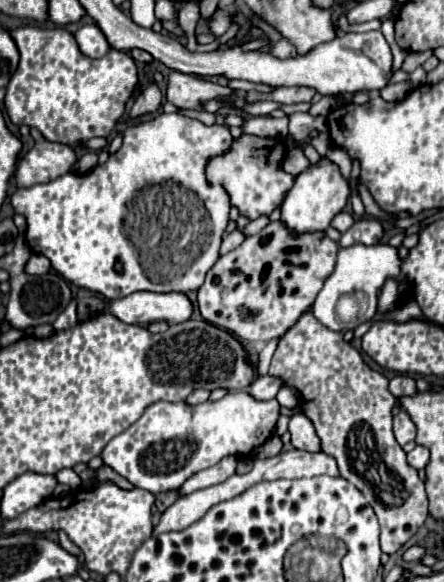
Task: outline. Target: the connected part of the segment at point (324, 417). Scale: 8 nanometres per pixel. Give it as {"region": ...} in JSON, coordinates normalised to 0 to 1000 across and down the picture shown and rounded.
{"region":[[[689,536],[667,553],[658,567],[649,567],[613,612],[608,643],[631,646],[640,663],[658,663],[676,674],[680,698],[689,715],[703,722],[712,746],[725,756],[725,777],[748,784],[761,797],[761,811],[775,825],[797,828],[797,835],[820,849],[829,866],[842,873],[856,897],[856,942],[865,952],[896,948],[955,900],[964,890],[964,856],[955,842],[955,828],[946,825],[937,804],[928,804],[914,790],[914,777],[896,759],[887,759],[883,746],[883,698],[892,684],[874,670],[874,653],[820,625],[811,605],[775,588],[766,570],[739,567],[725,560],[707,540]]]}

